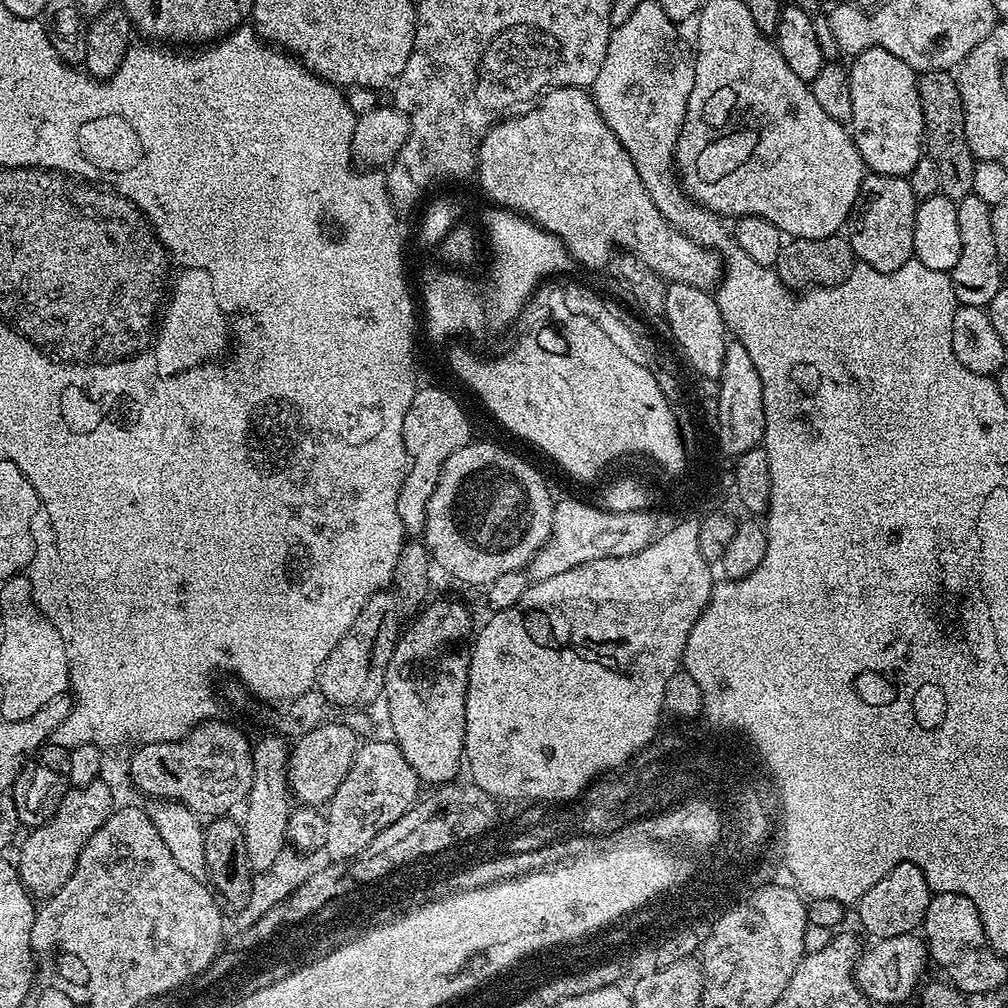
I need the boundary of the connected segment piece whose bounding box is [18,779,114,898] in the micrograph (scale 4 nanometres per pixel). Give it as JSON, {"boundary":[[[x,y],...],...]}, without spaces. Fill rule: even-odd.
{"boundary":[[[103,779],[90,782],[81,788],[69,787],[55,805],[56,813],[41,828],[36,828],[24,840],[18,859],[18,875],[21,884],[36,898],[54,895],[74,874],[76,859],[90,842],[97,830],[114,811],[112,792]],[[60,804],[60,805],[59,805]],[[40,896],[40,897],[39,897]]]}

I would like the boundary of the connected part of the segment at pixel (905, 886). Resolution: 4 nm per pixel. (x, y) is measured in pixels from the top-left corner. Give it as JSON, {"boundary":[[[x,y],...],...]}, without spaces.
{"boundary":[[[902,862],[878,878],[878,882],[874,882],[874,886],[860,896],[860,924],[872,938],[882,940],[915,933],[923,925],[926,906],[930,906],[933,895],[922,870],[910,862]]]}

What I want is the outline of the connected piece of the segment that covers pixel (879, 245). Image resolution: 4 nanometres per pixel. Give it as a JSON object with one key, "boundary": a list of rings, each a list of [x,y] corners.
{"boundary":[[[865,175],[852,213],[848,215],[846,239],[863,267],[893,272],[913,259],[916,196],[911,182],[903,176]]]}

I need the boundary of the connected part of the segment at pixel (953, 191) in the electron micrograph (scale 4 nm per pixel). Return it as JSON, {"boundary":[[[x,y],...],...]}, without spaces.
{"boundary":[[[951,71],[925,72],[916,81],[920,109],[924,119],[924,143],[927,159],[932,160],[938,172],[938,188],[952,200],[960,200],[972,191],[974,157],[966,146],[964,111],[958,94],[956,77]]]}

